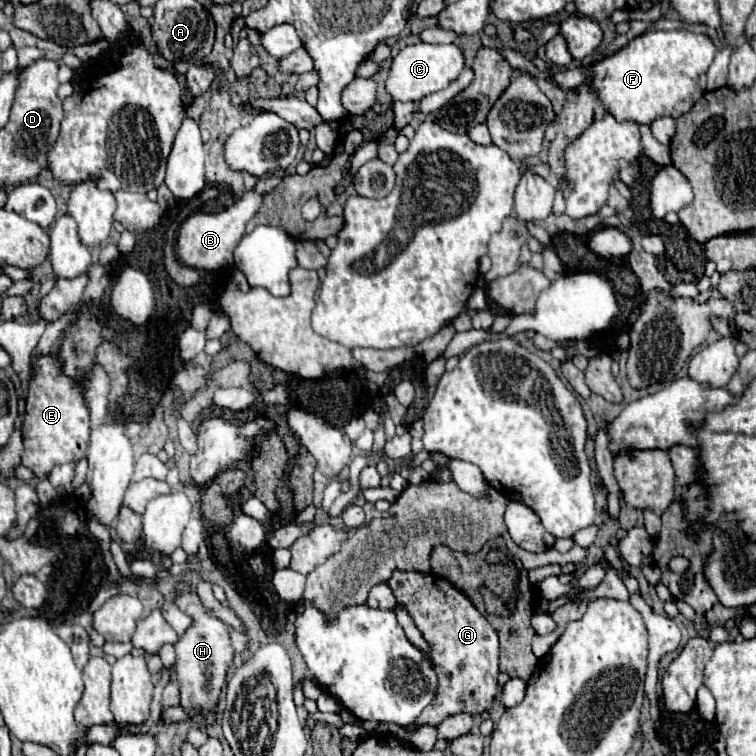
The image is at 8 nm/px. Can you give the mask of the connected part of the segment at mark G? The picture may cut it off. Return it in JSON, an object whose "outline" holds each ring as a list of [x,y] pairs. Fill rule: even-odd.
{"outline":[[[394,571],[386,583],[392,589],[398,605],[402,605],[408,611],[414,625],[420,629],[422,637],[430,645],[430,653],[434,659],[436,675],[438,675],[438,695],[436,695],[434,703],[430,707],[426,707],[426,711],[422,711],[422,715],[416,719],[414,725],[410,725],[410,729],[414,729],[416,725],[422,725],[422,723],[440,725],[440,721],[446,719],[448,715],[462,713],[462,711],[472,713],[472,715],[490,711],[492,701],[498,693],[498,673],[500,671],[498,671],[498,635],[492,629],[492,625],[488,623],[488,619],[472,605],[472,601],[460,589],[456,589],[450,581],[446,581],[434,573]]]}

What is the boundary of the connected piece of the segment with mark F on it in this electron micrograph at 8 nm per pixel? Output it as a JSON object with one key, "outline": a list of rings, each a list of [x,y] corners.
{"outline":[[[686,29],[646,31],[634,37],[622,51],[618,51],[618,55],[606,57],[592,67],[558,71],[552,77],[560,89],[570,89],[578,87],[578,83],[584,83],[592,75],[592,85],[600,93],[606,111],[622,121],[650,125],[662,115],[682,115],[682,111],[688,111],[696,99],[706,93],[706,71],[714,61],[716,51],[712,37],[706,33],[692,33]]]}

